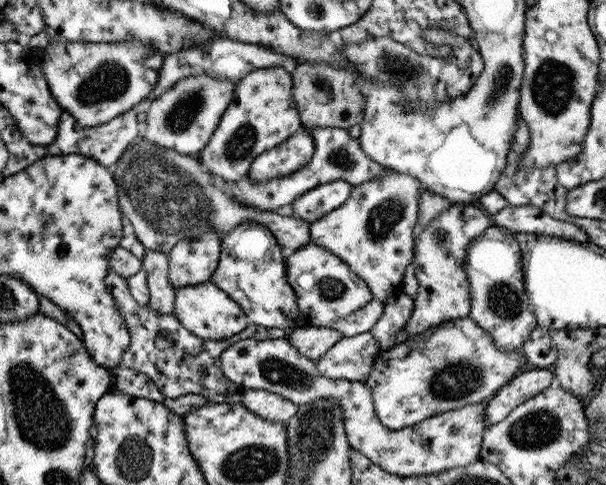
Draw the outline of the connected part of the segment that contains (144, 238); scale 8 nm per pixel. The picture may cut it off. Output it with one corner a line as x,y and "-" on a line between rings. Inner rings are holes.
137,136
123,150
123,153
119,156
119,159
116,159
110,170
113,181
115,181
117,204
121,208
121,214
131,223
135,239
138,239
139,243
148,250
167,253
167,251
171,251
173,244
180,239
199,237
202,233
208,231
216,231
223,236
243,221
255,221
271,231
284,258
291,255
292,251
311,243
309,241
309,223
297,216
288,215
286,212
259,211
259,209
245,207
245,205
239,207
238,201
221,190
218,181
210,176
210,173
197,159
191,158
189,155
181,155
173,150
165,150
157,144
148,142
143,137

